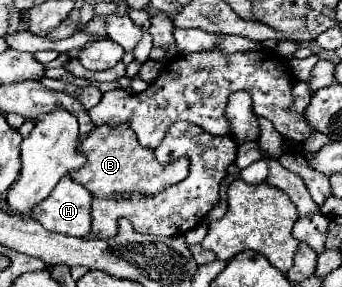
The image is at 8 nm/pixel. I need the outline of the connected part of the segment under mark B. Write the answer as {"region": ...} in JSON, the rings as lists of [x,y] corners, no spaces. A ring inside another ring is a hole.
{"region":[[[94,127],[90,135],[82,141],[80,147],[86,155],[88,161],[82,169],[72,171],[70,177],[84,185],[94,197],[104,197],[104,195],[126,195],[134,191],[144,191],[146,195],[160,193],[164,187],[170,187],[174,183],[180,183],[188,175],[190,161],[188,159],[178,159],[174,163],[158,163],[154,157],[154,151],[148,147],[142,147],[130,131],[130,127]]]}

